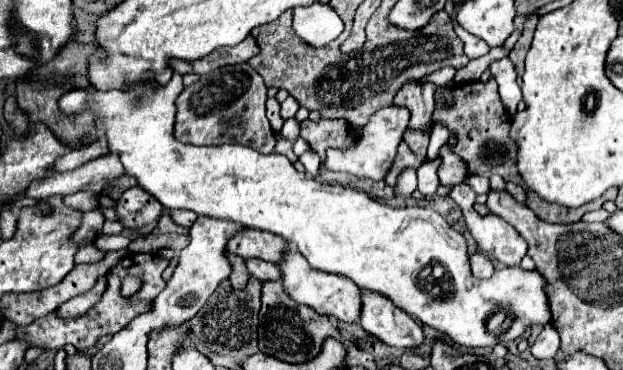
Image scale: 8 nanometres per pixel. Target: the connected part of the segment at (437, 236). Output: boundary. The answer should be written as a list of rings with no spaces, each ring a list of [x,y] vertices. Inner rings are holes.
[[[173,73],[173,79],[165,87],[139,85],[133,91],[95,91],[93,87],[83,87],[65,93],[59,99],[59,107],[63,113],[79,113],[89,109],[99,117],[99,121],[107,129],[109,149],[111,153],[119,153],[121,163],[127,175],[139,181],[147,193],[151,193],[163,207],[167,209],[189,209],[197,215],[205,215],[211,219],[225,219],[241,223],[249,229],[271,231],[289,241],[289,245],[307,257],[307,261],[321,271],[337,273],[361,289],[381,293],[391,299],[395,307],[409,313],[423,325],[437,329],[441,335],[449,337],[453,343],[461,347],[495,347],[497,343],[505,343],[509,339],[517,339],[523,335],[527,325],[539,323],[547,325],[551,321],[549,299],[545,293],[545,279],[539,271],[523,271],[521,267],[505,267],[495,271],[491,279],[477,279],[469,267],[469,253],[465,237],[455,231],[437,211],[427,207],[389,207],[375,199],[371,199],[365,191],[357,191],[343,185],[327,185],[313,179],[307,173],[299,173],[285,155],[271,153],[261,155],[243,145],[221,145],[221,147],[195,147],[177,143],[173,137],[175,123],[175,99],[183,91],[183,77]],[[429,263],[441,263],[445,271],[453,279],[455,291],[445,295],[443,299],[433,299],[427,291],[419,287],[419,273]],[[497,309],[505,309],[513,317],[513,325],[501,337],[493,337],[489,341],[489,333],[485,333],[485,321]]]

